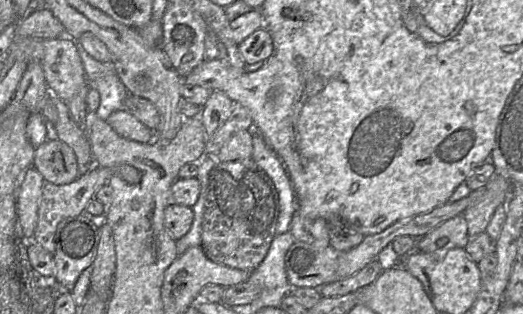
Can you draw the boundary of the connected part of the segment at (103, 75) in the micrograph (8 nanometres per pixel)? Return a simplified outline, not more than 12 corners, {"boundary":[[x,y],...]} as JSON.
{"boundary":[[78,52],[88,83],[100,95],[96,115],[122,109],[128,90],[112,61]]}

